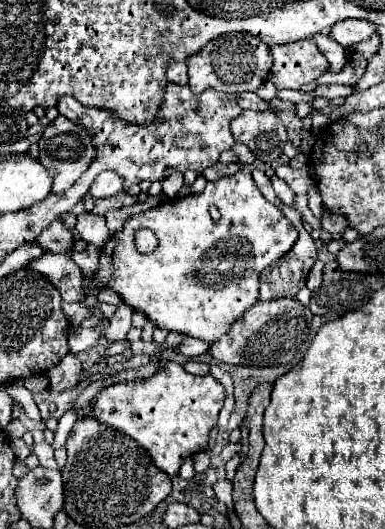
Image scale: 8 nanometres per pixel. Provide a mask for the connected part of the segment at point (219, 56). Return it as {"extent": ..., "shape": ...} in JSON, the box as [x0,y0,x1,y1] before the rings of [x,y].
{"extent":[187,33,271,93],"shape":[[[227,33],[211,43],[207,43],[199,53],[187,59],[189,67],[189,87],[193,93],[201,93],[205,89],[215,89],[223,93],[243,93],[243,91],[257,91],[271,69],[271,51],[269,47],[259,41],[251,33]]]}

